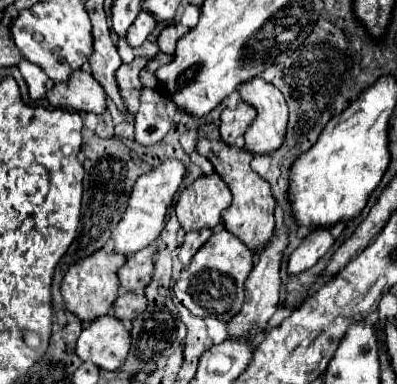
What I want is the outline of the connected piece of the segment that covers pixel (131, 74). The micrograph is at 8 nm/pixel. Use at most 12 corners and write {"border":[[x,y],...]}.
{"border":[[134,58],[116,70],[126,112],[140,106],[140,70],[148,58]]}

